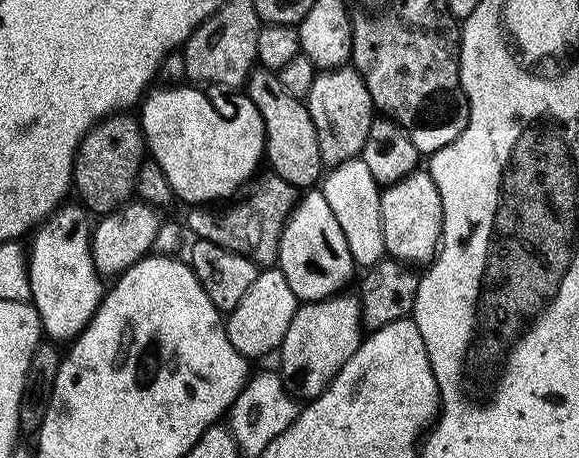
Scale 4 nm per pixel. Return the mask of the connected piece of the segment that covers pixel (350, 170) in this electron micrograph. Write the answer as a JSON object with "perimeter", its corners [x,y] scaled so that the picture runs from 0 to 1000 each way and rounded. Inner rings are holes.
{"perimeter":[[[620,343],[603,347],[573,367],[551,408],[565,430],[565,448],[572,448],[572,465],[579,465],[579,483],[585,483],[585,500],[592,500],[599,517],[611,576],[618,585],[630,583],[629,587],[656,574],[668,548],[663,509],[658,507],[656,434],[661,417],[658,408],[651,410],[644,373],[646,367]]]}

